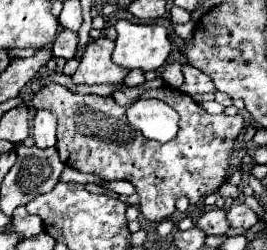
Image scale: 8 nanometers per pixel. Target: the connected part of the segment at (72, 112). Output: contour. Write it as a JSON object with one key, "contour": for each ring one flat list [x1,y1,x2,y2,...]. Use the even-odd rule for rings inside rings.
{"contour":[[58,83,44,85,32,99,36,109,50,109,58,117,58,143,62,163,82,171,94,173,100,179,126,179,140,195,140,211,148,221,162,221,176,211,178,197,188,197,196,205,204,195,214,193,224,181,230,165,234,139,244,129,242,115,210,115,190,95,158,87,142,93,140,97,154,97,166,101,180,115,178,137,168,143,150,141,136,135,126,125,126,109,116,105,112,97,76,95],[120,135,122,141,114,141]]}

